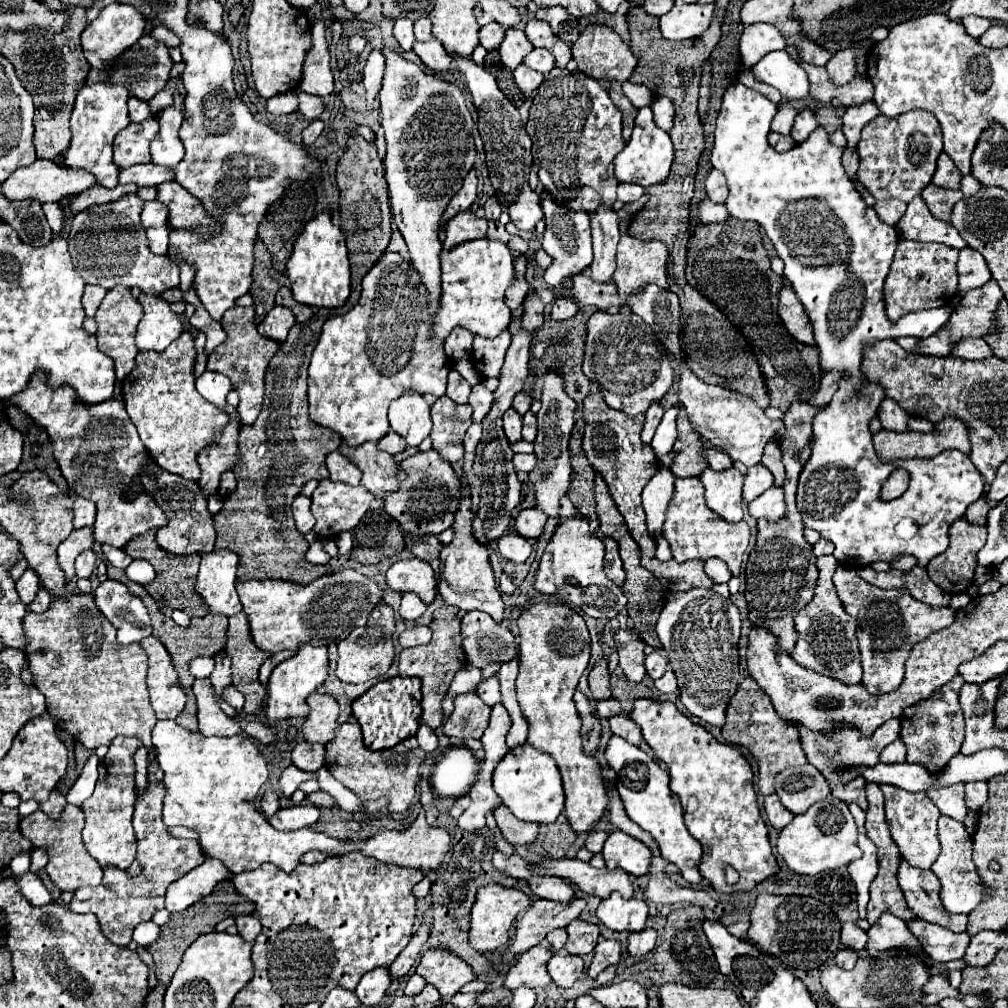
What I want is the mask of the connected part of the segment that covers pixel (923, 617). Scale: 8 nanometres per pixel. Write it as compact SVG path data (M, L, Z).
M837 567L835 571L835 587L839 593L839 599L845 607L845 611L849 615L857 615L859 617L859 627L857 627L857 637L859 637L859 651L861 651L861 665L863 665L863 685L871 695L885 695L889 691L895 691L901 681L903 681L903 667L905 661L909 657L911 647L921 641L923 637L941 631L945 627L949 627L955 619L955 611L949 607L931 607L925 605L917 599L911 597L911 593L907 589L877 589L875 585L869 585L867 581L863 581L861 577L857 577L857 571L853 567Z

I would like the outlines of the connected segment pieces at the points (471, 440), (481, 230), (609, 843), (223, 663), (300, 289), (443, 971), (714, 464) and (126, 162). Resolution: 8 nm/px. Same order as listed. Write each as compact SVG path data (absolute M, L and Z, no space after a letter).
M473 423L465 433L465 453L473 453L481 439L481 423Z
M461 211L449 225L445 225L445 241L443 249L453 249L465 241L473 239L483 239L487 231L487 221L477 219L471 211Z
M623 831L611 833L609 839L605 841L605 847L601 853L603 853L603 859L609 869L621 867L623 871L627 871L629 875L635 875L635 877L645 875L651 865L649 847Z
M219 651L219 671L211 673L211 681L213 681L213 687L219 695L219 699L223 699L223 689L233 685L233 681L231 681L231 661L227 659L227 655L223 651Z
M325 211L317 215L303 233L297 237L293 255L287 261L287 277L293 281L293 297L297 303L309 307L343 307L349 293L351 293L351 273L349 273L349 259L347 259L347 245L343 231L333 225L331 215Z
M433 947L423 953L417 973L437 987L443 999L459 993L459 989L473 979L473 969L455 953L443 947Z
M707 447L707 449L705 449L705 457L707 457L707 461L709 461L709 467L715 469L715 471L723 471L723 469L727 469L727 467L733 465L733 461L731 461L729 455L725 455L723 451L713 449L713 447Z
M149 117L141 123L131 123L115 135L113 141L113 163L119 169L127 169L139 163L151 163L149 143L157 135L159 123L155 117Z

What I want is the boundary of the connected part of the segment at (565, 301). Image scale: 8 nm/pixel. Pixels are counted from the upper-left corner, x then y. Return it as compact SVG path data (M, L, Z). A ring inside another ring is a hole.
M559 297L555 299L553 307L551 307L551 319L571 319L577 313L577 305L573 301L569 301L569 297Z

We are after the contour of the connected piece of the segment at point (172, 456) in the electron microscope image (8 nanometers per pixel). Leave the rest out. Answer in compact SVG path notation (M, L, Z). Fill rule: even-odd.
M183 331L179 335L179 339L175 339L165 351L139 351L137 353L137 367L123 379L123 401L127 407L127 413L131 417L131 421L135 423L141 441L145 443L145 447L149 449L153 461L175 475L181 475L185 479L199 479L199 465L197 465L197 455L201 453L201 449L205 449L211 441L211 437L215 435L215 431L219 431L225 423L227 423L227 413L209 403L207 399L203 399L197 389L195 389L195 345L193 345L195 337L189 331Z

